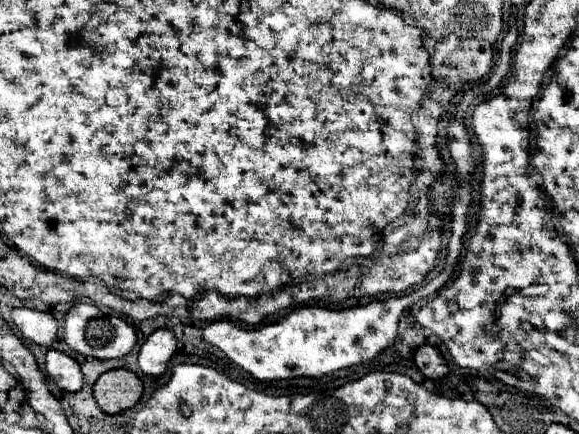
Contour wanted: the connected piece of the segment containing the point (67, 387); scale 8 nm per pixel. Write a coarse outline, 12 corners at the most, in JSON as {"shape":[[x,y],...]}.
{"shape":[[49,349],[45,367],[61,391],[83,387],[79,363]]}

